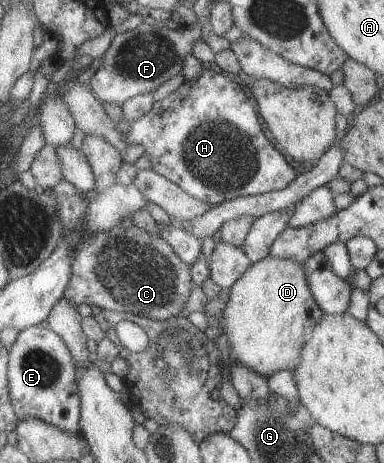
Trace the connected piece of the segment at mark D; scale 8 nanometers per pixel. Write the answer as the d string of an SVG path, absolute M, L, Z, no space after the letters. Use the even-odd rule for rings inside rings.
M266 256L263 260L253 263L231 289L222 324L230 342L231 353L235 353L242 363L267 378L278 370L294 372L300 365L303 345L313 336L313 329L326 315L309 284L305 263L300 263L297 259Z

